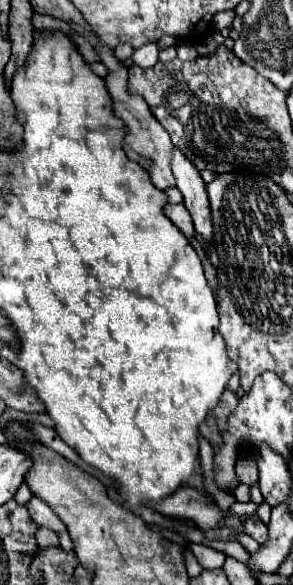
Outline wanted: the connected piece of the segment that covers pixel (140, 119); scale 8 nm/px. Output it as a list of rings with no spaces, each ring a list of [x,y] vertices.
[[[98,39],[98,45],[94,47],[94,51],[98,53],[100,61],[106,65],[108,75],[106,75],[106,87],[112,95],[112,103],[114,103],[114,115],[118,119],[124,121],[126,125],[126,137],[124,137],[124,151],[128,155],[128,159],[136,161],[140,167],[144,167],[144,171],[150,175],[150,181],[158,187],[158,189],[168,189],[174,187],[174,175],[170,171],[170,151],[172,151],[172,141],[168,131],[158,123],[158,119],[150,113],[148,103],[136,95],[128,91],[128,69],[118,61],[118,57],[114,55],[114,49],[110,49],[106,43],[102,43]]]

